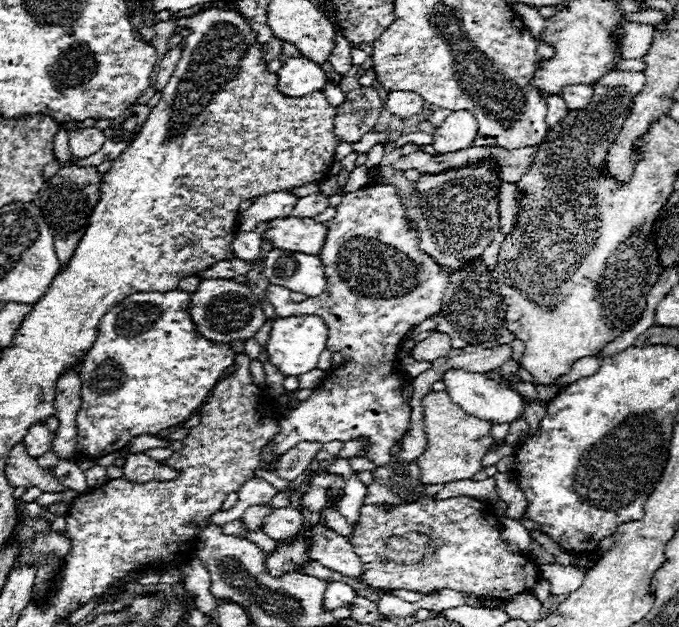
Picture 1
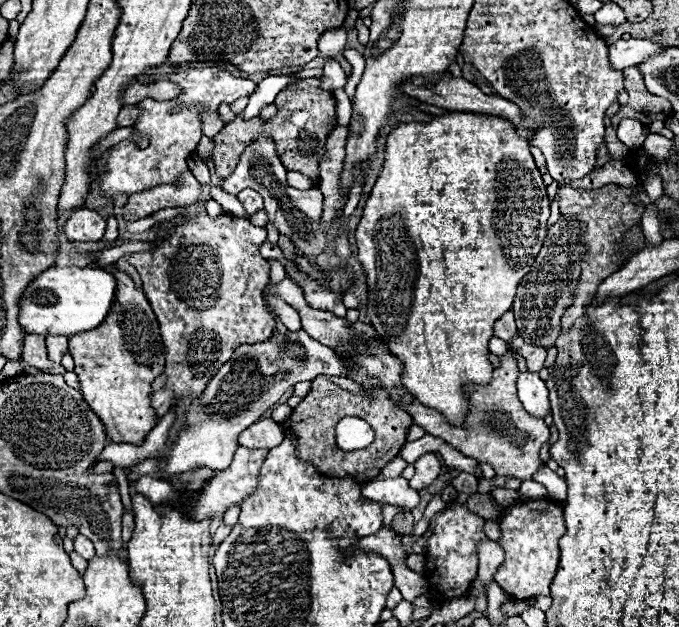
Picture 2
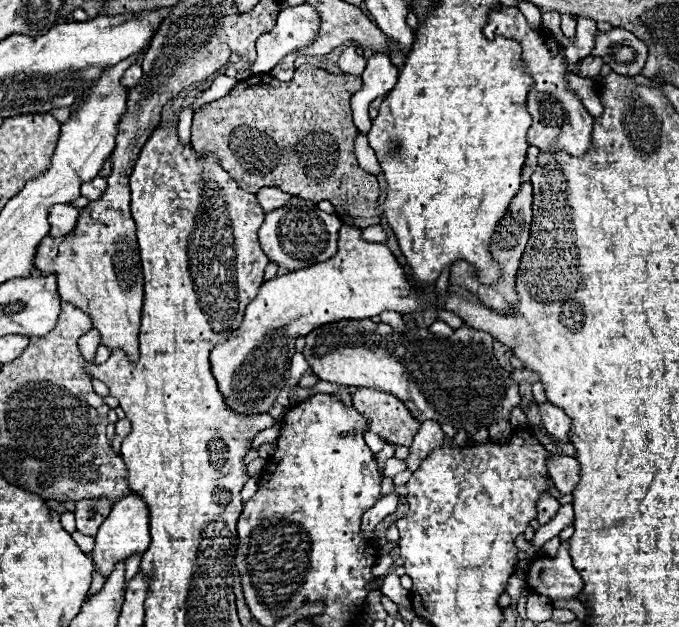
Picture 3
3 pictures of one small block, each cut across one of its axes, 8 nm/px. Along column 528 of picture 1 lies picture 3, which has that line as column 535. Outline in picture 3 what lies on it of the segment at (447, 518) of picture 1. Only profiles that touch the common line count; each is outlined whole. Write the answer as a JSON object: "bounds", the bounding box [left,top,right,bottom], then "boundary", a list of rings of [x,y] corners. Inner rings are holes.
{"bounds":[528,542,582,600],"boundary":[[[562,542],[554,558],[538,558],[530,564],[528,586],[550,600],[576,600],[582,594],[582,578],[570,560],[570,544]]]}

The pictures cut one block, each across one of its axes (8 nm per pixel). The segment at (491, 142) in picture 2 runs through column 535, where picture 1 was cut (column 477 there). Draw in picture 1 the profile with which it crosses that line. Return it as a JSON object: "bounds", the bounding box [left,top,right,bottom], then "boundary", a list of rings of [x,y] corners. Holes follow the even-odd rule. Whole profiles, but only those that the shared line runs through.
{"bounds":[402,162,500,274],"boundary":[[[496,162],[470,164],[458,170],[444,170],[440,174],[422,174],[412,192],[402,192],[408,204],[410,228],[420,232],[420,250],[428,252],[440,264],[440,270],[452,274],[476,258],[482,258],[484,248],[490,246],[492,236],[500,230],[500,214],[496,200],[498,178]]]}

